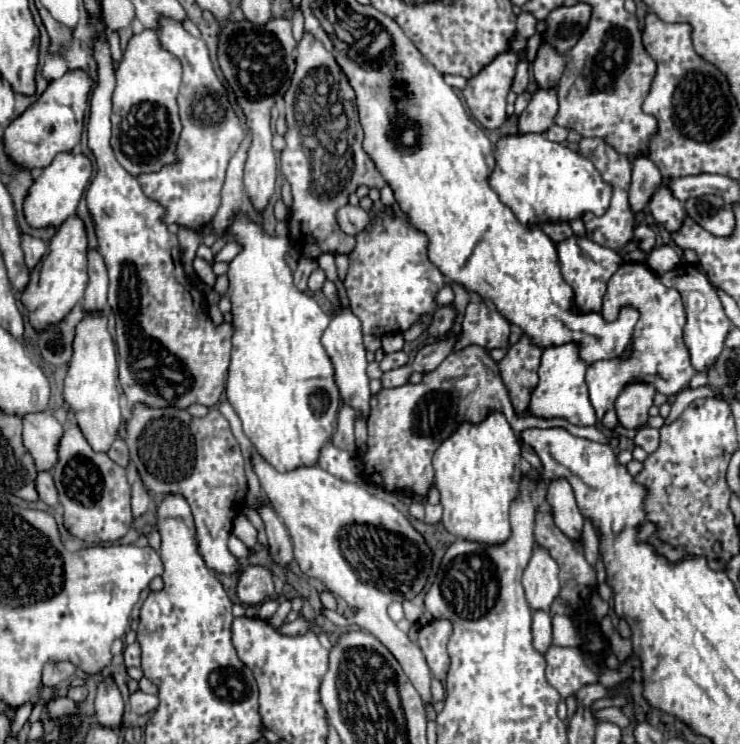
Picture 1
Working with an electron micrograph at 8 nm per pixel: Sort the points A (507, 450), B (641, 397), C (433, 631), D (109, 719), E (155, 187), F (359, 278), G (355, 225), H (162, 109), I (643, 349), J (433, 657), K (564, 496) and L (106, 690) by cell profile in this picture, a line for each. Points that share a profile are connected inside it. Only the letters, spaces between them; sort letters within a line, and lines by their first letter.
A
B
C J
D L
E
F
G
H
I
K

